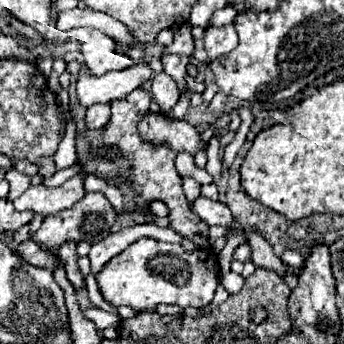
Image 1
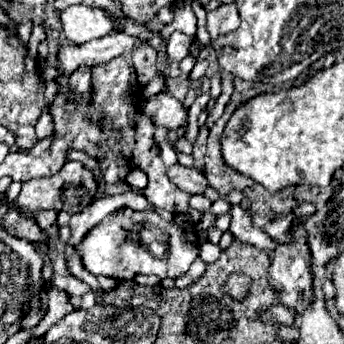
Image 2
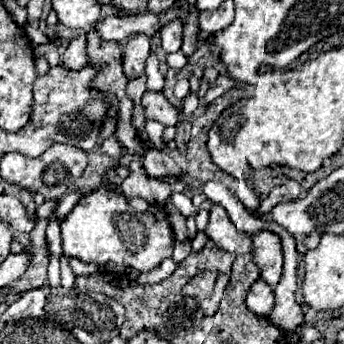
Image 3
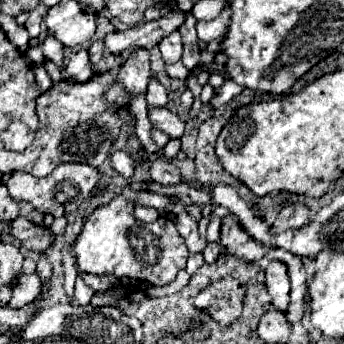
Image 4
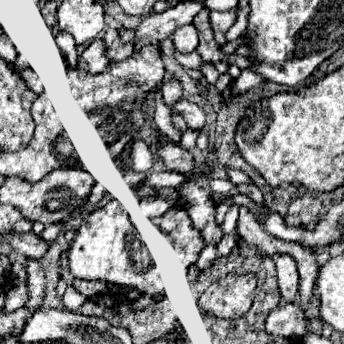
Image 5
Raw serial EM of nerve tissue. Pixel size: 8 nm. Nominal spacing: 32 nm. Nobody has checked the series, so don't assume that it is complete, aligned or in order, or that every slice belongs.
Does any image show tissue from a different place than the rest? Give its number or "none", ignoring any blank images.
none

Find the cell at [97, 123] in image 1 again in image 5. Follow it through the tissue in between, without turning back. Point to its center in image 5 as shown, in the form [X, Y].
[94, 61]

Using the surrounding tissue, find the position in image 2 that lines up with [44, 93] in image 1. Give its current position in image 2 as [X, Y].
[23, 62]

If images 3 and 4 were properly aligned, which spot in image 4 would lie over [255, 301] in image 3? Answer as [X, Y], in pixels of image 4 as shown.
[266, 328]

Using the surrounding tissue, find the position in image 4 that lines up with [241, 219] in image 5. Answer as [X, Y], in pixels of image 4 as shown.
[225, 230]

